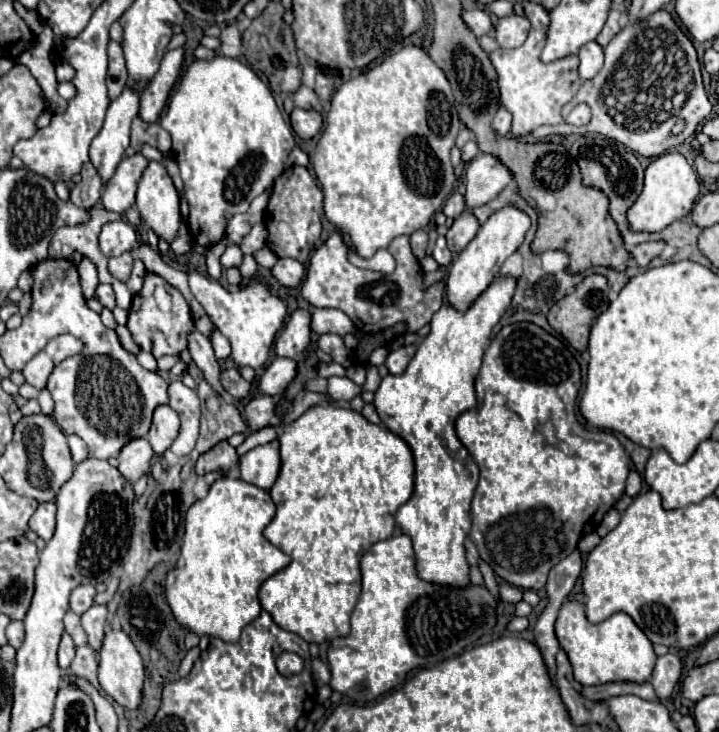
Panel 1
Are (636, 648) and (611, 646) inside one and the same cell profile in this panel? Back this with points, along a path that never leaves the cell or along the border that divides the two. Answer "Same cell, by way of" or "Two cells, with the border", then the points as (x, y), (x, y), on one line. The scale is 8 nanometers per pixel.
Same cell, by way of (623, 642)

